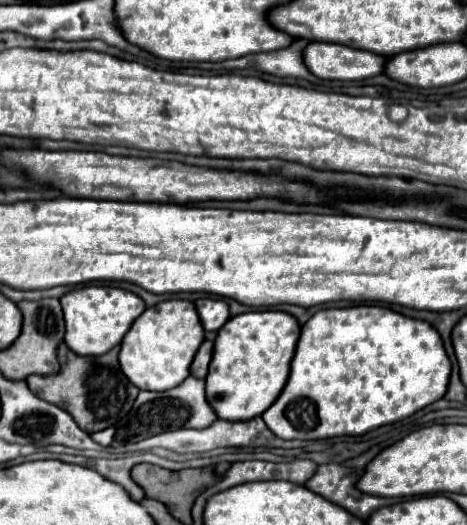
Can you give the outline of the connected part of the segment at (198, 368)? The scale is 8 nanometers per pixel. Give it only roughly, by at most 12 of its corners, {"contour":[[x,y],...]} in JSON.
{"contour":[[205,340],[197,350],[191,376],[205,378],[213,354],[213,342]]}

